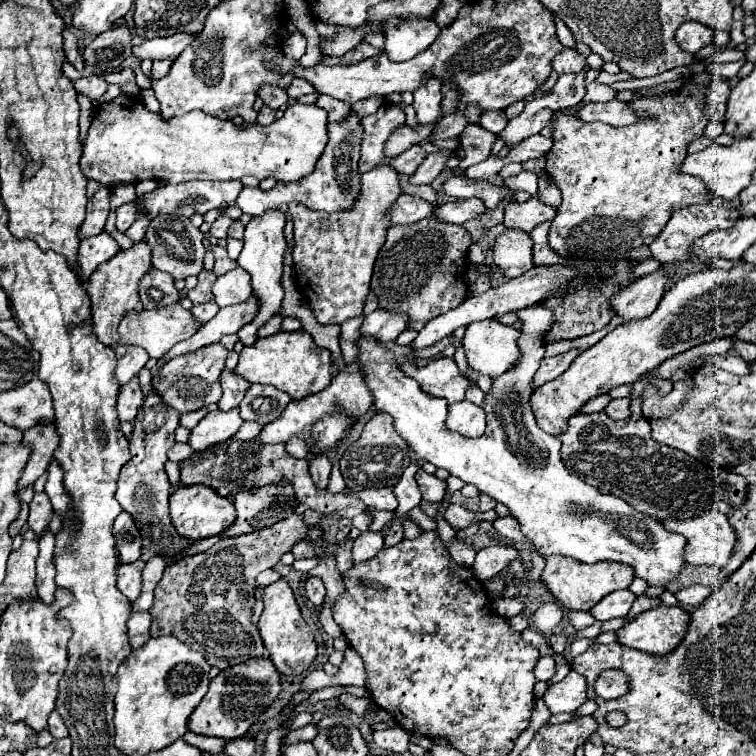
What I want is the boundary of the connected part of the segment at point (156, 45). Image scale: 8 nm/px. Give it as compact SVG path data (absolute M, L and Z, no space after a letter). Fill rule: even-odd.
M176 33L172 37L162 37L162 39L150 39L144 41L138 47L132 47L132 55L150 61L160 61L160 59L174 59L178 57L188 45L194 41L194 35L188 33Z

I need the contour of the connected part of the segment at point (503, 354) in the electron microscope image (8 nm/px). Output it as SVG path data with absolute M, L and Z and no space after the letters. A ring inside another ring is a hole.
M494 319L470 323L462 339L470 367L488 377L510 371L516 367L516 361L520 361L518 337L518 329L500 325Z

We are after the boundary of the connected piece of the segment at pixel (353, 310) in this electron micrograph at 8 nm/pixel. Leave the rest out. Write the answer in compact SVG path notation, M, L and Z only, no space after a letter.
M382 165L372 171L362 173L362 191L350 211L328 215L328 213L312 211L300 203L288 205L290 215L292 215L292 223L294 223L294 241L296 241L294 253L292 253L294 255L294 269L300 279L300 285L302 285L300 291L308 299L308 305L320 323L342 325L346 319L362 315L366 295L370 293L372 267L374 267L374 261L376 261L380 247L384 245L384 235L390 227L388 213L400 195L402 195L402 189L398 183L398 173L392 167Z

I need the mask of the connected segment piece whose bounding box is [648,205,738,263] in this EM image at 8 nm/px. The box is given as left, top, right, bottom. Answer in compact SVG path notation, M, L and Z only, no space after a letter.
M688 205L680 211L672 213L672 219L666 223L666 227L660 231L660 235L648 245L652 255L660 261L660 263L678 263L678 261L686 261L692 259L692 243L712 231L712 229L728 229L738 221L738 209L724 209L724 207L716 207L716 205Z

